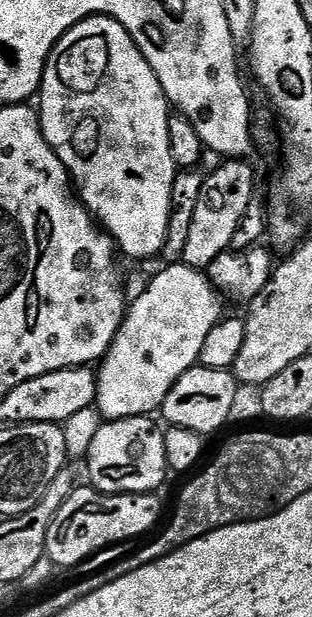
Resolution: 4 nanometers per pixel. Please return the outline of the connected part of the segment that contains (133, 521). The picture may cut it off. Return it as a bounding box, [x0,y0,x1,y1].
[45,485,164,568]

